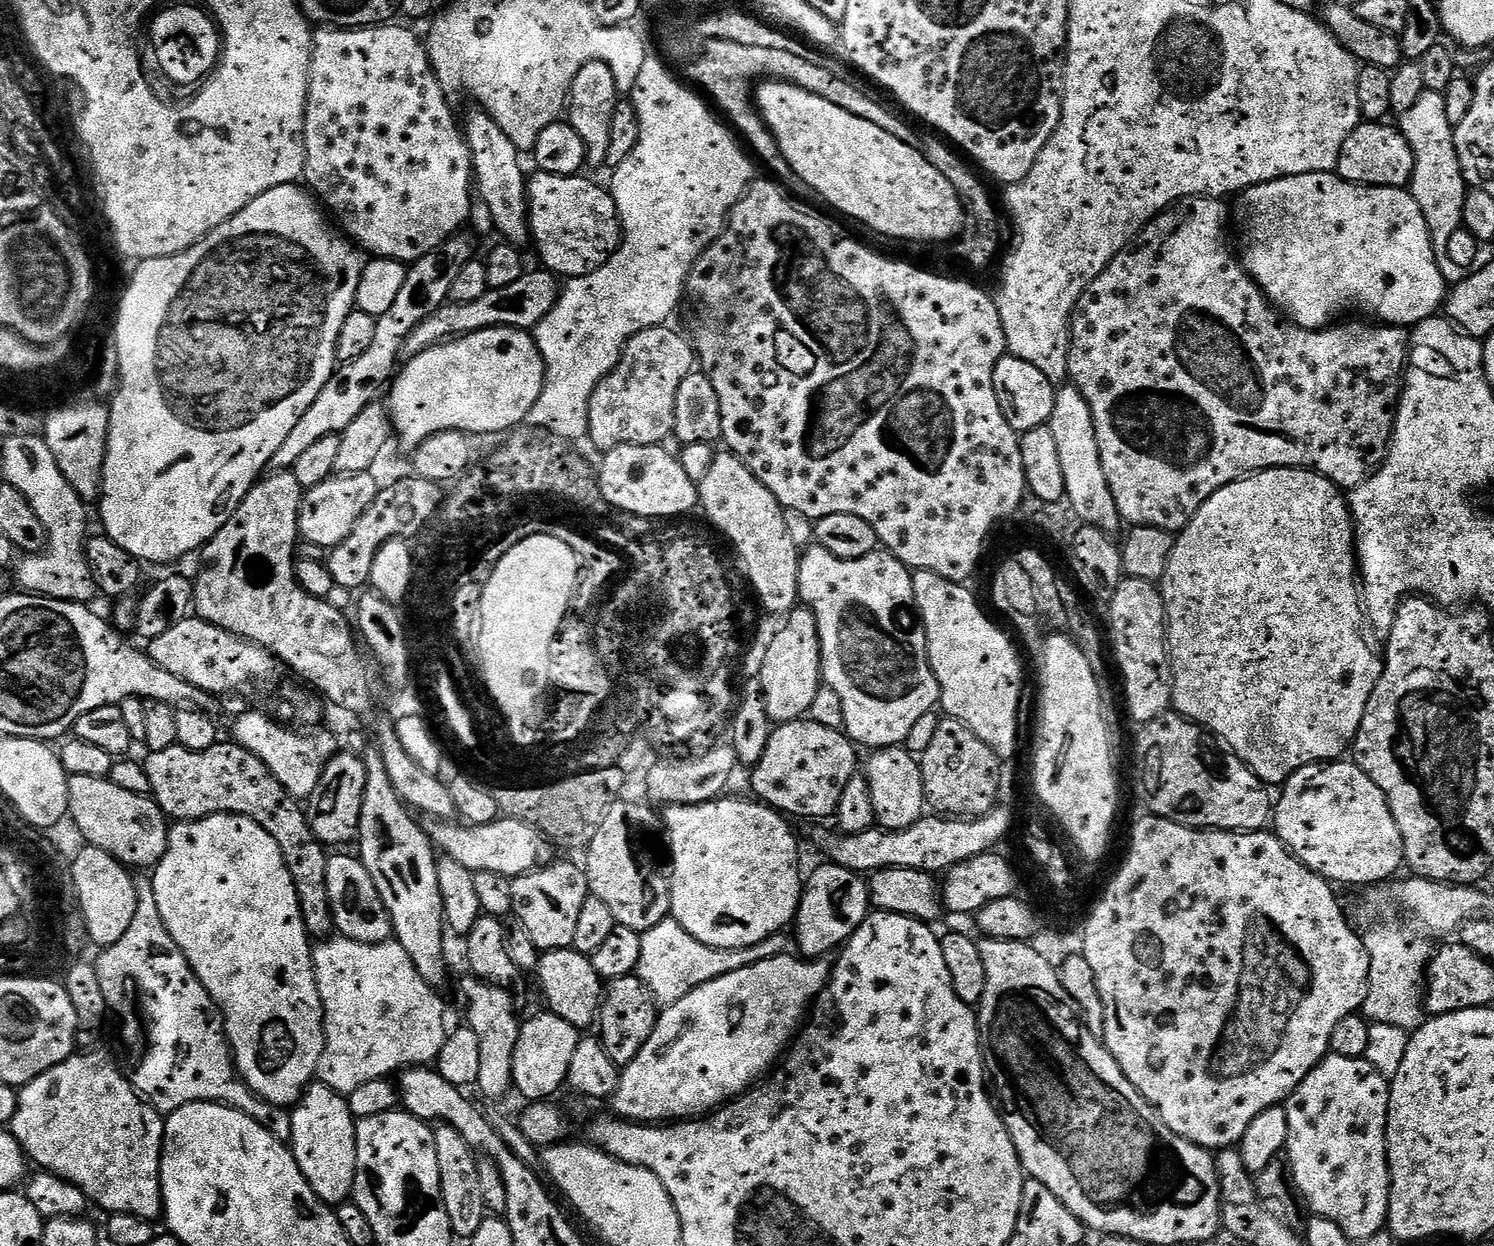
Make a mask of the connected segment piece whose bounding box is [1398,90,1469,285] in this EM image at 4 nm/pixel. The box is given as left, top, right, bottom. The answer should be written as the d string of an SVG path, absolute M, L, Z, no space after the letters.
M1423 91L1414 106L1398 116L1398 127L1406 142L1410 142L1410 150L1414 150L1414 162L1420 160L1420 184L1416 184L1416 188L1420 188L1418 206L1422 206L1426 226L1430 230L1436 261L1445 281L1449 285L1457 284L1464 279L1466 269L1457 266L1450 254L1446 254L1446 242L1450 242L1450 234L1464 223L1462 206L1469 187L1464 182L1462 166L1458 162L1456 129L1450 118L1446 118L1444 93Z

